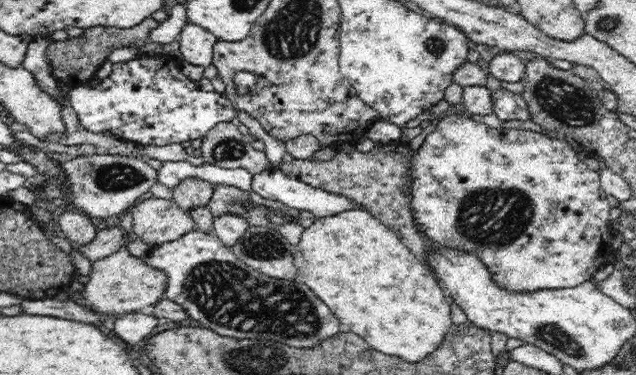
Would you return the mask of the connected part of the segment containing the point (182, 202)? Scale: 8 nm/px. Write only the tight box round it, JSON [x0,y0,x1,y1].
[171,177,213,213]

